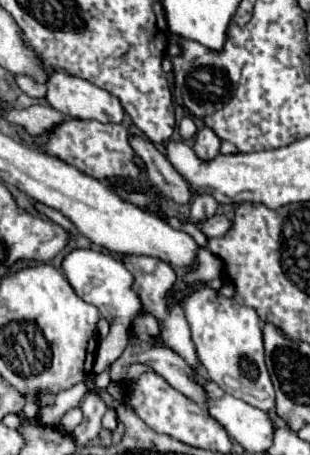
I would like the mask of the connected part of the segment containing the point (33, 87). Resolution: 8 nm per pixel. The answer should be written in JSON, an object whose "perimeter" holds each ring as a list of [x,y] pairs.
{"perimeter":[[[19,75],[17,77],[17,85],[21,87],[23,93],[27,93],[33,99],[43,99],[45,91],[47,91],[47,87],[43,83],[37,83],[35,79],[29,79],[27,75]]]}

